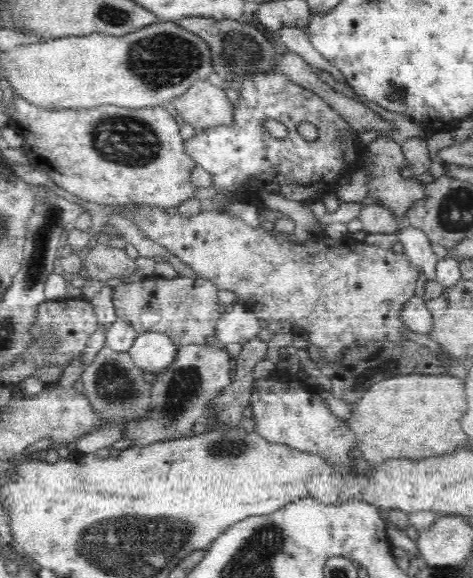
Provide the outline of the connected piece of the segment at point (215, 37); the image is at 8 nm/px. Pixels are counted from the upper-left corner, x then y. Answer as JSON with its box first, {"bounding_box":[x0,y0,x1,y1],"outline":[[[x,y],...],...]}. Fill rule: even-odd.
{"bounding_box":[176,18,288,83],"outline":[[[184,18],[178,20],[176,24],[186,31],[195,33],[195,35],[198,35],[201,39],[203,39],[205,44],[210,45],[213,72],[217,73],[223,81],[231,80],[241,83],[245,81],[251,73],[267,73],[267,71],[275,71],[282,75],[279,71],[279,63],[280,59],[284,58],[285,53],[288,51],[287,47],[279,41],[279,38],[272,38],[269,34],[267,34],[260,26],[256,24],[256,22],[255,27],[259,27],[261,31],[259,31],[259,29],[255,29],[253,25],[247,25],[247,23],[237,23],[237,21],[229,20],[216,21],[214,18]]]}

